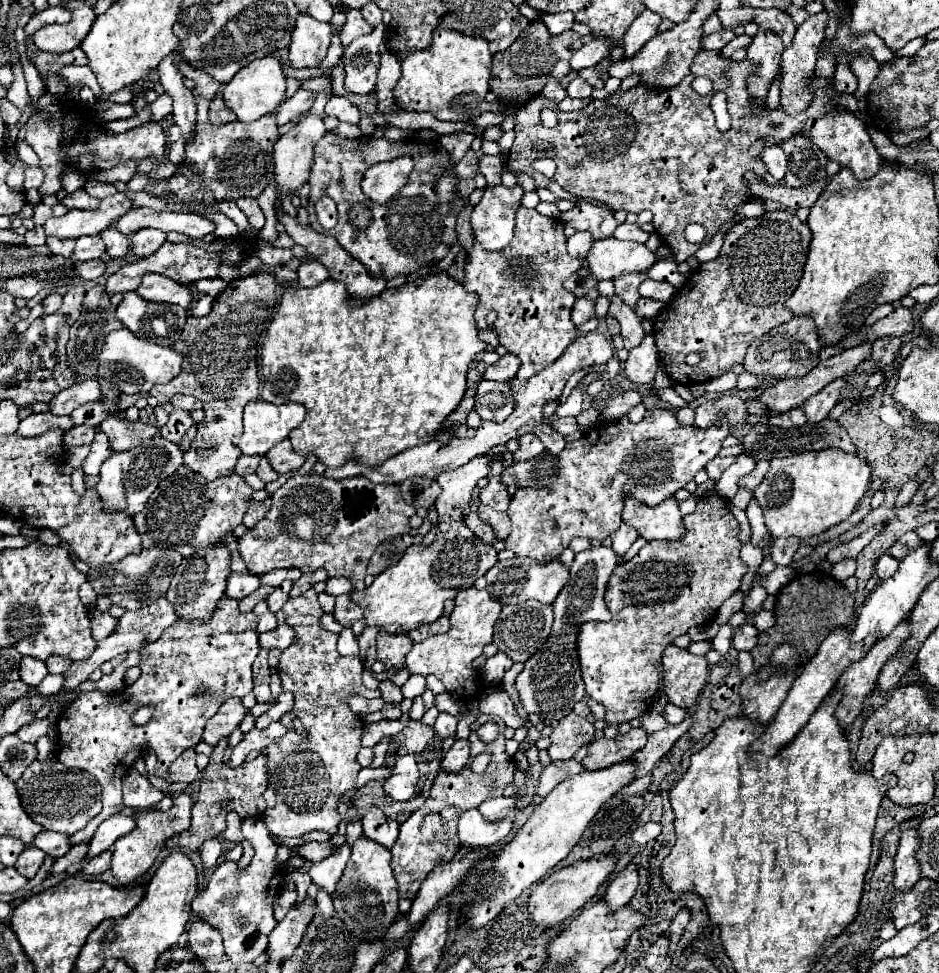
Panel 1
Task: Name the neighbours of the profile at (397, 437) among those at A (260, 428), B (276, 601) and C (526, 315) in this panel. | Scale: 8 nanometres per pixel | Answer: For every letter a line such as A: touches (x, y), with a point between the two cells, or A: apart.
A: touches (288, 402)
B: apart
C: touches (477, 304)

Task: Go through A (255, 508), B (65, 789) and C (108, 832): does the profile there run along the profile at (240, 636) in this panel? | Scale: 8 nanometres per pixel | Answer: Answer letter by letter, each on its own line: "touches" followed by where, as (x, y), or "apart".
A: apart
B: touches (95, 779)
C: touches (101, 823)

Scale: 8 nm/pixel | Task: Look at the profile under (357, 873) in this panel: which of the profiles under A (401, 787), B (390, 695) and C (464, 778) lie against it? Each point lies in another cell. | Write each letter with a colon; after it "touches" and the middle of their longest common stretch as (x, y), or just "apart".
A: apart
B: apart
C: touches (395, 881)

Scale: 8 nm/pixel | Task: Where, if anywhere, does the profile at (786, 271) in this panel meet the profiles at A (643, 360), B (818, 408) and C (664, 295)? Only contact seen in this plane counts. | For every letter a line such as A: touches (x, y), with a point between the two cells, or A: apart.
A: touches (656, 346)
B: apart
C: touches (672, 297)

